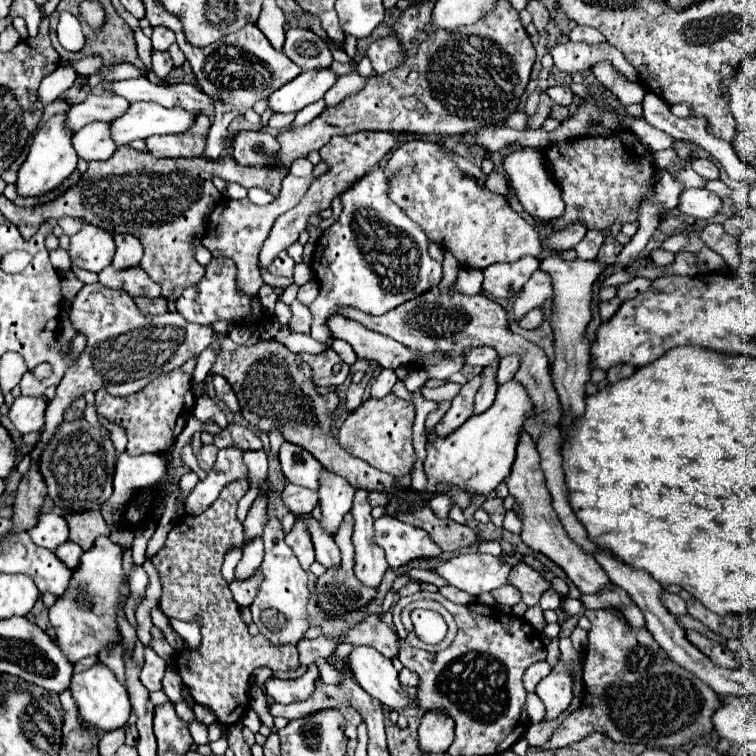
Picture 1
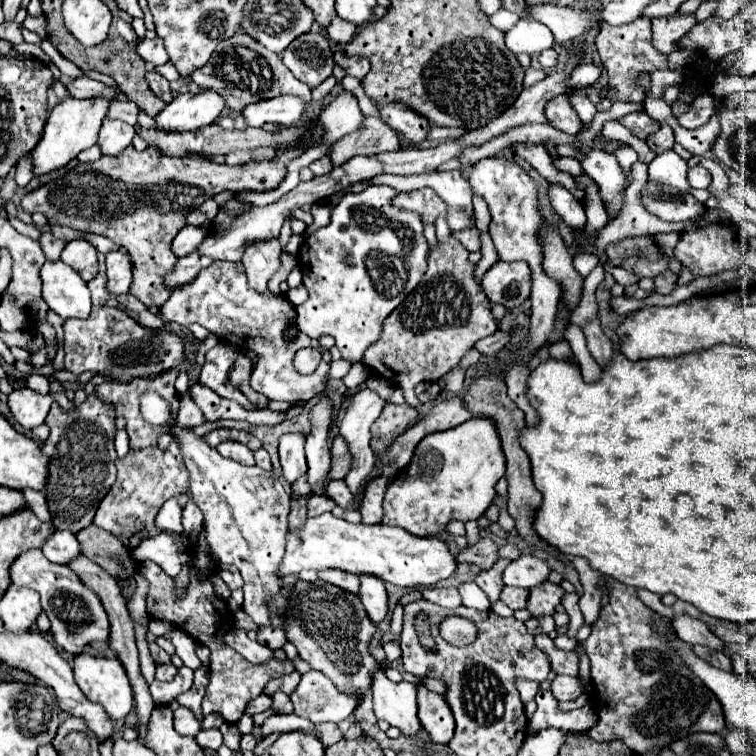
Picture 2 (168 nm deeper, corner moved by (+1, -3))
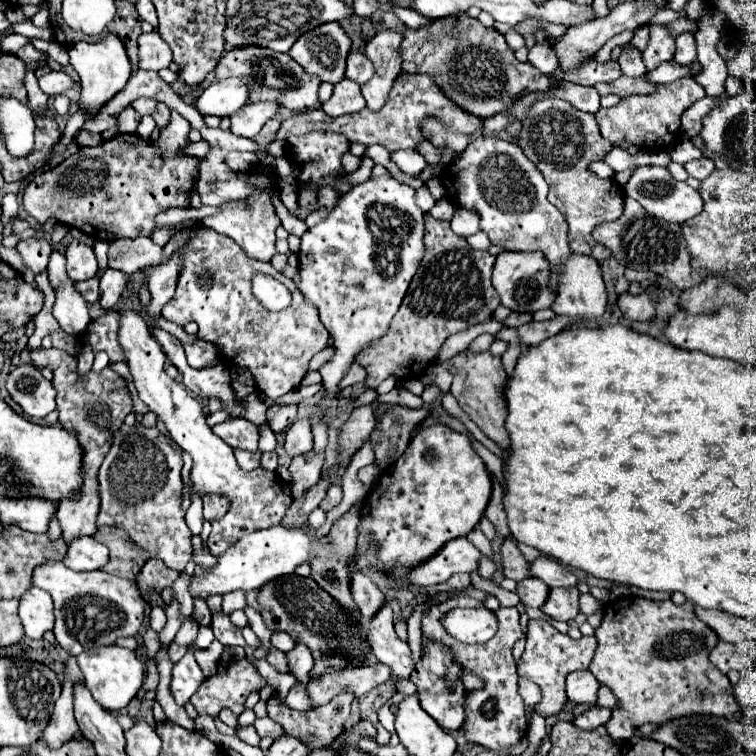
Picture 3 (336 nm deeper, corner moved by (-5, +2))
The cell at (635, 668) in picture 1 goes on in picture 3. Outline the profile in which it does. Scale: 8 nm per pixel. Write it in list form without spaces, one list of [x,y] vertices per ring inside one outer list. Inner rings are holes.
[[[634,596],[622,598],[618,602],[608,602],[604,606],[602,624],[596,628],[594,636],[598,640],[598,646],[588,670],[598,678],[600,684],[606,684],[618,700],[618,706],[612,710],[612,716],[606,722],[608,734],[614,740],[630,740],[636,734],[638,726],[648,722],[662,726],[670,720],[692,714],[732,718],[736,712],[742,710],[734,696],[734,686],[730,684],[726,674],[722,674],[708,660],[708,652],[716,646],[718,636],[712,628],[696,618],[694,604],[686,602],[682,606],[676,606],[672,604],[672,600],[656,602]]]

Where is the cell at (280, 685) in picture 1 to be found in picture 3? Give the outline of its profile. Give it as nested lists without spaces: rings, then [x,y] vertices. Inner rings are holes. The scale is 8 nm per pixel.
[[[358,666],[358,668],[340,668],[312,678],[306,686],[308,698],[314,708],[328,704],[328,700],[338,694],[350,692],[354,698],[364,696],[378,684],[390,678],[390,666]]]

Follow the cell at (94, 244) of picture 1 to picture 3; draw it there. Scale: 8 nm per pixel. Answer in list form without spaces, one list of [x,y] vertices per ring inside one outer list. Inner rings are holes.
[[[72,240],[66,248],[66,268],[68,268],[68,276],[72,276],[72,280],[80,282],[80,280],[88,280],[98,272],[98,260],[94,256],[94,250],[80,242],[80,240]]]

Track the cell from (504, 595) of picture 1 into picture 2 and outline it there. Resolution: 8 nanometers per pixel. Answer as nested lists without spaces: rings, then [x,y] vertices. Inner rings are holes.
[[[504,587],[500,601],[504,601],[510,609],[524,609],[528,599],[528,589],[522,587]]]

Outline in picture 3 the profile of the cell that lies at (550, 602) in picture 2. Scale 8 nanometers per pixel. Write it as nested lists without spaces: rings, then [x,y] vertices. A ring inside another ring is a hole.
[[[552,588],[542,610],[554,620],[568,622],[578,614],[578,596],[576,588]]]

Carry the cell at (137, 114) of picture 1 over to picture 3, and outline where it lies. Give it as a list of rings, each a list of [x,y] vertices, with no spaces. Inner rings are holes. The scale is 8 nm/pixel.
[[[228,78],[210,84],[204,92],[196,98],[194,108],[202,116],[232,116],[238,112],[248,98],[248,86],[240,78]]]

